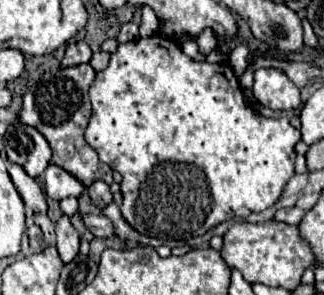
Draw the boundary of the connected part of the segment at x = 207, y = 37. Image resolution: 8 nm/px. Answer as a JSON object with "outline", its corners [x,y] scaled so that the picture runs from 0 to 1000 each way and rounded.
{"outline":[[[636,95],[636,102],[605,129],[605,142],[611,142],[611,156],[617,156],[617,169],[623,169],[630,183],[642,183],[648,169],[660,169],[660,163],[673,156],[673,142],[667,142],[667,115],[660,115],[654,95]]]}

